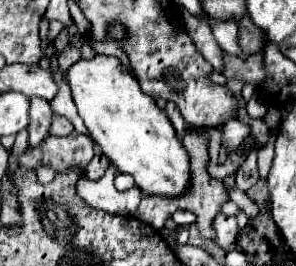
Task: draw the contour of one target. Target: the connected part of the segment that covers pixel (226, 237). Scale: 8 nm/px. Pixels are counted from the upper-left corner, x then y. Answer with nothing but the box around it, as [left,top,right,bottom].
[214,214,238,250]

